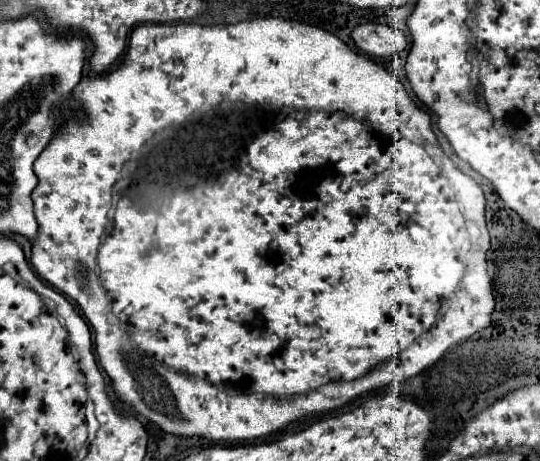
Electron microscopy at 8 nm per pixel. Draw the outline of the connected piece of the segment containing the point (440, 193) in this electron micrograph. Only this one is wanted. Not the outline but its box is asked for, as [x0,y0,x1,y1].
[30,17,494,441]

